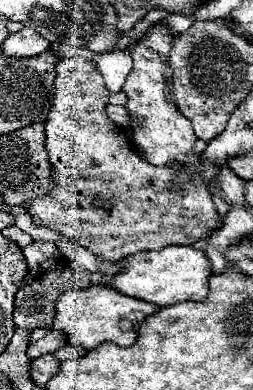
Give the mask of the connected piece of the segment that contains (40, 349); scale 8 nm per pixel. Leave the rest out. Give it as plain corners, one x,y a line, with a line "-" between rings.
51,330
45,338
33,342
33,344
29,346
27,354
29,354
29,358
37,358
37,356
41,356
41,354
59,350
59,348
63,348
65,344
67,344
67,336
65,336
63,332
59,332
59,330

